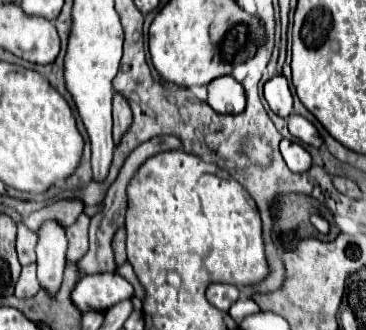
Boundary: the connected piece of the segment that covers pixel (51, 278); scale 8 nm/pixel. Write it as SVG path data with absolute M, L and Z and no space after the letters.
M49 219L37 231L37 279L43 289L51 295L61 287L63 269L65 269L65 251L67 251L67 235L65 227L55 219Z

